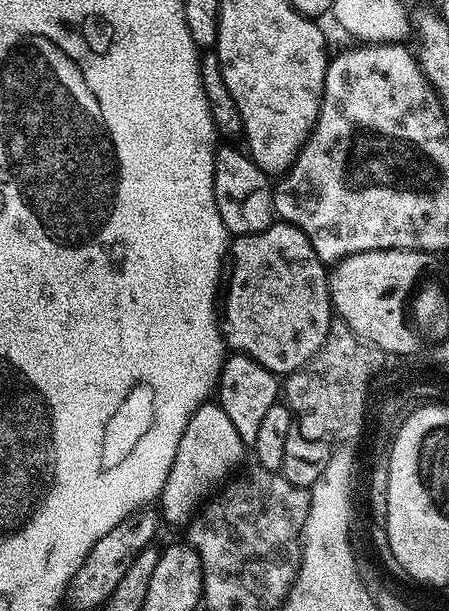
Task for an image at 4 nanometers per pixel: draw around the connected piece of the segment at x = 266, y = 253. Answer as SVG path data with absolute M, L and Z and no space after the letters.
M276 220L271 226L257 234L242 234L233 237L226 251L226 265L222 271L222 281L218 291L218 321L220 323L220 335L224 338L225 347L229 351L245 354L258 360L258 364L262 364L262 368L266 368L270 373L277 376L287 376L300 370L302 364L311 361L314 352L318 352L318 348L322 348L322 340L326 340L326 336L330 332L330 324L334 321L332 293L328 291L329 277L330 274L325 263L321 262L319 256L314 252L310 240L306 240L304 233L288 222Z

